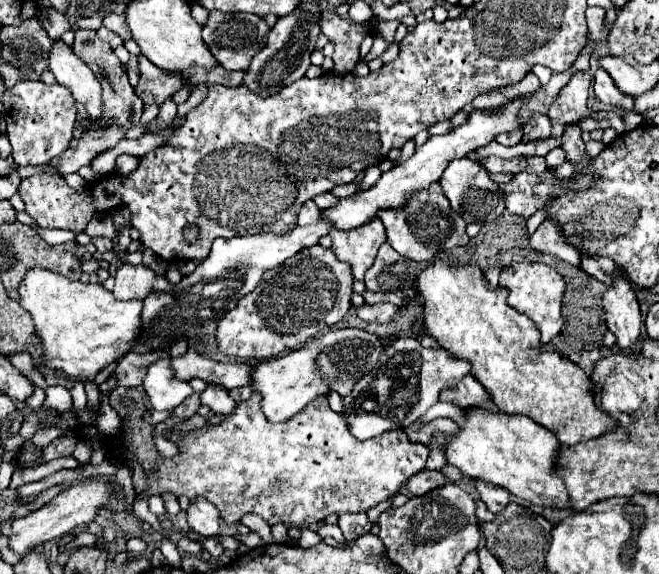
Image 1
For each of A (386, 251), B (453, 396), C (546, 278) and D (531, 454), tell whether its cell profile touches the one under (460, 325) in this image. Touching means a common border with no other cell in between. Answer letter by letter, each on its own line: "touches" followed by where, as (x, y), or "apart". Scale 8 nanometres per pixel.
A: touches (416, 277)
B: touches (480, 383)
C: touches (524, 315)
D: touches (535, 422)

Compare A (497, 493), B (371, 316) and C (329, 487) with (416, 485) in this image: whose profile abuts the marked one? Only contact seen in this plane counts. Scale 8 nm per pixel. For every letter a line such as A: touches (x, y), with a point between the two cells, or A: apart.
A: apart
B: apart
C: touches (411, 476)

